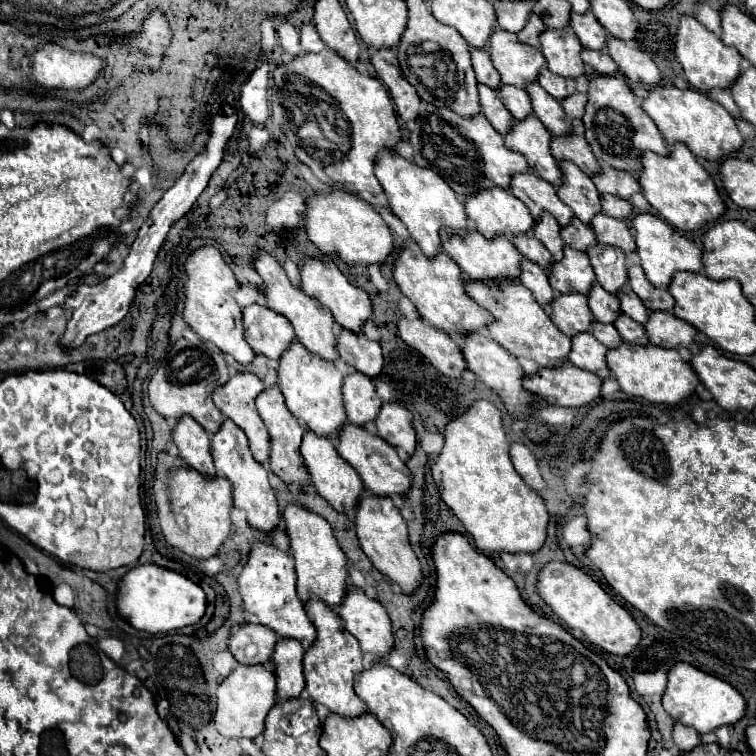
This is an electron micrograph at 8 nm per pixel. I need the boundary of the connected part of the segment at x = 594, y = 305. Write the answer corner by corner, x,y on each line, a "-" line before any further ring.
598,283
588,293
588,305
590,305
590,311
594,313
596,321
600,321
600,323
614,323
618,319
618,315
622,313
620,299
616,295
606,293

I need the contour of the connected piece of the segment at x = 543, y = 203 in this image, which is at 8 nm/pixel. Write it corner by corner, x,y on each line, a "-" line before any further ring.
520,173
512,177
512,189
510,189
532,213
536,221
540,221
542,213
550,213
560,227
566,227
574,213
566,203
562,203
556,195
556,187
548,185
544,179
530,175
530,173

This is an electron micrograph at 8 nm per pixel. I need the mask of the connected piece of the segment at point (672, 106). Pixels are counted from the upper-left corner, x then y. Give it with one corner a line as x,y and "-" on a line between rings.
654,87
644,99
642,109
650,113
652,121
658,125
670,147
684,143
700,159
720,161
744,145
744,137
736,127
736,119
720,103
712,101
706,93
696,89
682,91
678,87

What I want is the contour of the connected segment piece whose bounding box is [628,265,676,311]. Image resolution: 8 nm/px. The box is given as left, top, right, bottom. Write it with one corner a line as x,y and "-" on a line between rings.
632,265
628,267
628,275
630,275
630,287
632,291
644,301
644,305
650,311
672,311
674,307
674,297
668,293
668,289
656,289
644,275
644,271
640,269
640,265

